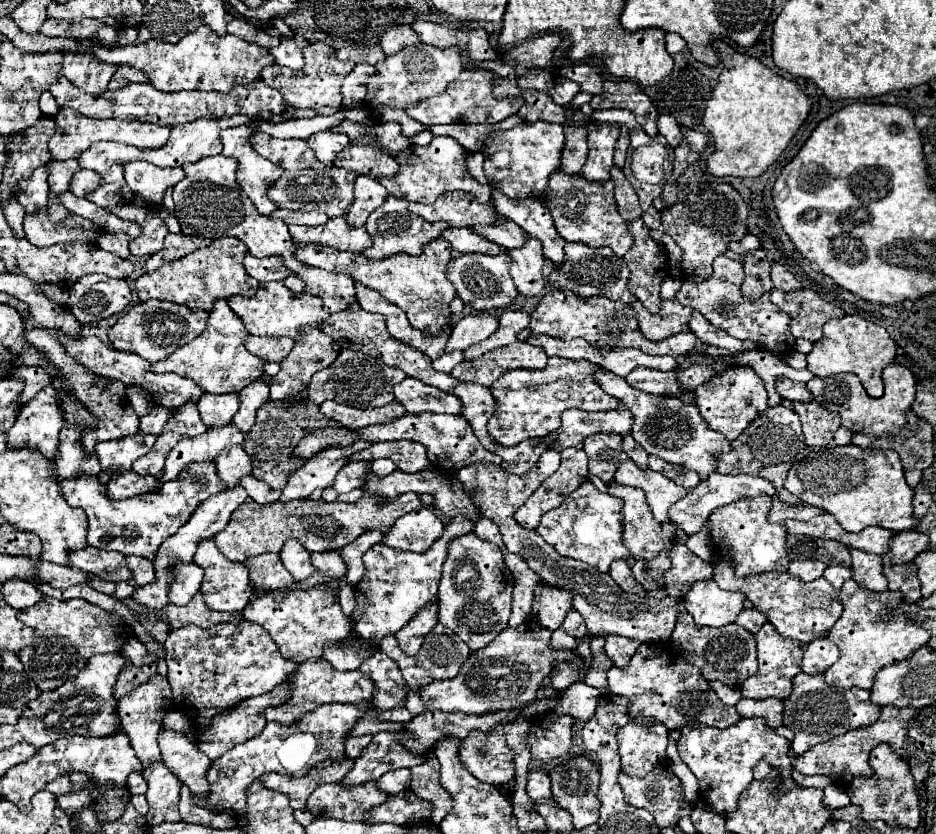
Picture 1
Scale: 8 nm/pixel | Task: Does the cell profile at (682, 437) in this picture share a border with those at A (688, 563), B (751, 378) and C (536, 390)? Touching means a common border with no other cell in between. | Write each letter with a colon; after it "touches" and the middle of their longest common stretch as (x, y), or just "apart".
A: apart
B: touches (708, 425)
C: touches (602, 387)

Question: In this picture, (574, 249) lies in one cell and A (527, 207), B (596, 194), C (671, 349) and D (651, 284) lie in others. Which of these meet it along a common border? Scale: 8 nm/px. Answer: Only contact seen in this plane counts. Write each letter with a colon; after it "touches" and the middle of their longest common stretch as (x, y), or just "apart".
A: touches (564, 254)
B: touches (596, 247)
C: touches (588, 296)
D: touches (628, 270)

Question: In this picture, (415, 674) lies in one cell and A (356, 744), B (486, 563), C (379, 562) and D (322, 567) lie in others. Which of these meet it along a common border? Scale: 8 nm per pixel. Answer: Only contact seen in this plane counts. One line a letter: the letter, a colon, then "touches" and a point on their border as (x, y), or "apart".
A: apart
B: touches (455, 635)
C: touches (385, 636)
D: apart

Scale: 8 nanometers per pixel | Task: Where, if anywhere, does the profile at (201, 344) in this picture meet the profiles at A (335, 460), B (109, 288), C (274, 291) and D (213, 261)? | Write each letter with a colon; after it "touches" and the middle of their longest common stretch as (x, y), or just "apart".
A: apart
B: apart
C: touches (237, 316)
D: touches (216, 301)

